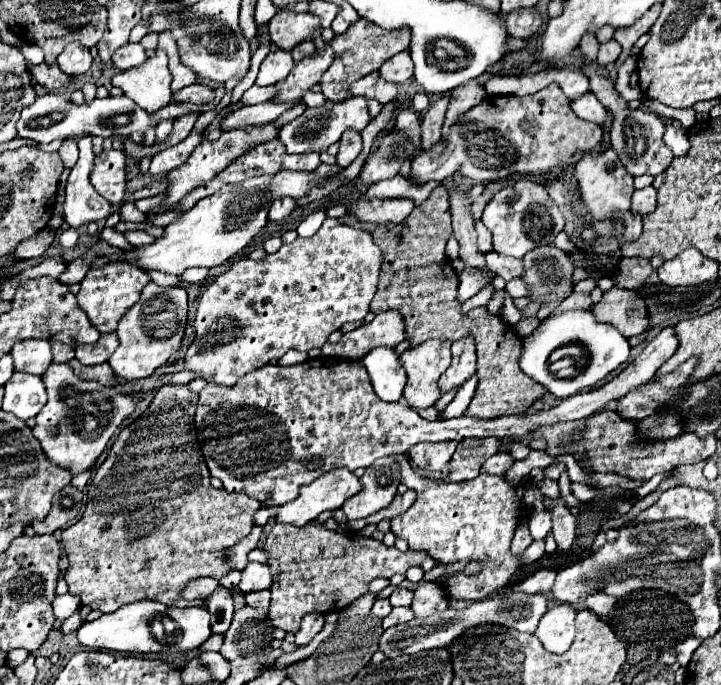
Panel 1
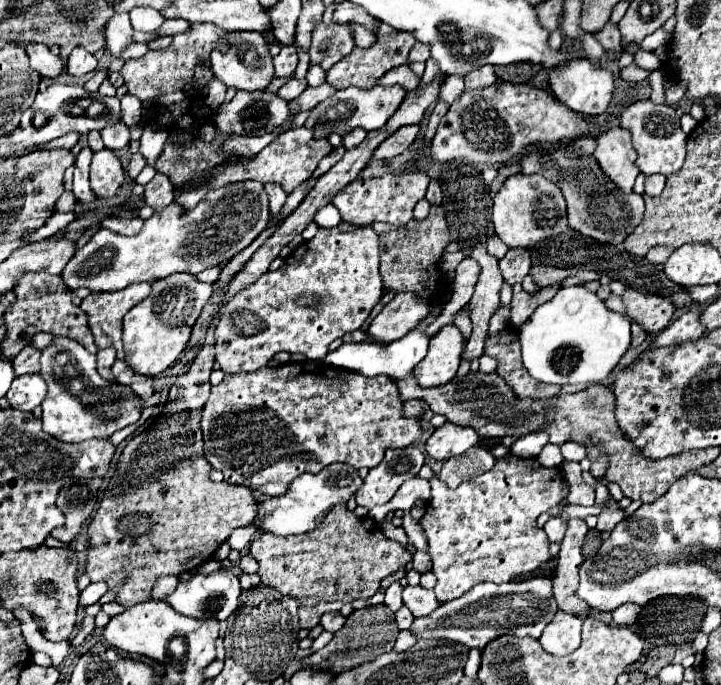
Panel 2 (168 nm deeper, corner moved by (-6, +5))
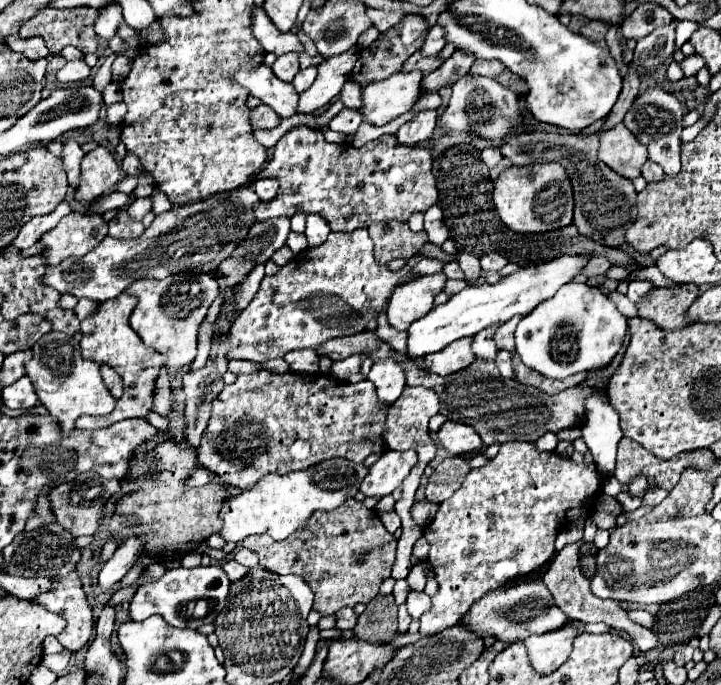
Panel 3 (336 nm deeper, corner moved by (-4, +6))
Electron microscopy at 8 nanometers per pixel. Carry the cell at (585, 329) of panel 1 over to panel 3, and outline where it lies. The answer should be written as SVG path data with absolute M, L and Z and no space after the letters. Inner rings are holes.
M566 283L554 297L542 301L542 305L534 307L534 311L518 323L516 351L526 367L550 379L564 379L580 371L606 367L620 351L626 329L626 317L598 287Z

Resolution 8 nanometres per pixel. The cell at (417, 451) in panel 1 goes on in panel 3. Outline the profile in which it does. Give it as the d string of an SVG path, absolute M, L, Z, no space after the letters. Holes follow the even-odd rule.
M446 421L436 433L436 437L438 445L452 455L466 455L482 449L482 439L478 437L478 433L458 421Z

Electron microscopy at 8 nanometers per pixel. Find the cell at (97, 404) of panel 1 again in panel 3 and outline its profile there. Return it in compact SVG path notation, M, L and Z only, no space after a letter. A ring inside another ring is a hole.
M50 331L34 343L32 353L34 357L26 361L26 375L32 379L40 403L60 423L62 435L70 435L76 429L76 419L80 415L104 417L114 411L116 399L106 389L98 371L98 363L86 361L80 355L80 345L74 341L74 337Z

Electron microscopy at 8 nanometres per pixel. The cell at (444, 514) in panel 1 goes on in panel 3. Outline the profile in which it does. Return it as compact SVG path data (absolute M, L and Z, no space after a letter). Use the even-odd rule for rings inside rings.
M508 441L500 445L498 455L484 467L472 469L462 487L446 501L438 505L436 515L424 527L424 537L430 543L428 563L436 573L440 585L432 597L432 607L420 617L420 633L434 635L458 623L458 619L480 599L486 591L508 583L512 577L526 575L538 569L554 555L554 539L564 523L570 523L582 511L590 511L588 497L600 493L604 475L596 475L594 465L576 465L570 459L562 459L554 451L536 451L534 443Z

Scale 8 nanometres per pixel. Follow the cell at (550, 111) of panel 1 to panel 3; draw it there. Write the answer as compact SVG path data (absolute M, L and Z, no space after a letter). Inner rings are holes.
M464 75L452 85L452 99L440 117L440 129L444 133L474 133L488 141L502 141L520 125L520 119L520 97L514 91L502 87L496 79Z

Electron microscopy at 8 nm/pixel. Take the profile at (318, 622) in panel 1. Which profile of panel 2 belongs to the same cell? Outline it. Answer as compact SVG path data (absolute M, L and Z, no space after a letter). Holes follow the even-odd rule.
M328 612L328 614L324 614L324 618L320 620L322 628L328 630L328 632L338 632L338 630L344 626L344 622L346 622L346 618L344 618L340 612Z

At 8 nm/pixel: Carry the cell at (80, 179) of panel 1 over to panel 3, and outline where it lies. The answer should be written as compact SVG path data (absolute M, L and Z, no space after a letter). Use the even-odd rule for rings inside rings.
M68 141L68 143L64 143L62 159L64 159L64 171L66 171L66 175L68 175L68 183L70 183L70 187L78 187L82 157L84 157L84 151L80 149L80 145L78 145L76 141Z

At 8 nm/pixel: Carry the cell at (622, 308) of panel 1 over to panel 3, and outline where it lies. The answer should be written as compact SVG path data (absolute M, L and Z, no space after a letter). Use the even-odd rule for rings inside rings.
M682 285L674 289L652 289L640 303L638 315L650 319L660 329L674 331L688 325L684 313L696 301L698 287L696 285Z

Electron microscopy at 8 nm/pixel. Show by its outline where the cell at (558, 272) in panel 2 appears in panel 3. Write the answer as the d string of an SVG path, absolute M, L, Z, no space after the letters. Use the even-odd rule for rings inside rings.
M592 257L582 269L581 274L586 275L588 278L592 277L592 275L604 275L610 267L612 267L612 263L606 257Z

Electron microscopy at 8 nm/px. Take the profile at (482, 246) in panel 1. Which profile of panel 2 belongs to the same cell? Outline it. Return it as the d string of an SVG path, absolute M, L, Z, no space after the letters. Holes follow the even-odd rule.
M492 236L490 240L488 240L488 252L494 256L494 258L504 258L504 254L508 252L508 246L504 244L504 242L500 242L500 238L498 236Z

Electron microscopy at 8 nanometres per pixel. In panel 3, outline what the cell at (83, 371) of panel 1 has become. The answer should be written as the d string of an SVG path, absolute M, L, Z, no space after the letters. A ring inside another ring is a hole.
M160 369L158 385L154 385L154 405L152 405L152 411L160 413L160 415L168 415L172 405L174 405L174 397L170 393L170 379L168 379L166 369Z

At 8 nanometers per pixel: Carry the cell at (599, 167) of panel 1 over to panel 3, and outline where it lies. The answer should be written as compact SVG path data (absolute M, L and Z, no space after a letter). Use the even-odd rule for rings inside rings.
M618 123L614 129L600 133L600 151L598 157L618 175L626 179L636 179L640 175L640 163L646 163L646 147L638 143L630 129L624 123Z

